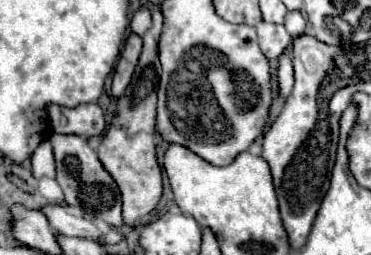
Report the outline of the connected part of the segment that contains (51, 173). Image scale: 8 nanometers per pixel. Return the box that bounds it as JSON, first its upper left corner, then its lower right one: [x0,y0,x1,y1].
[31,140,55,178]

